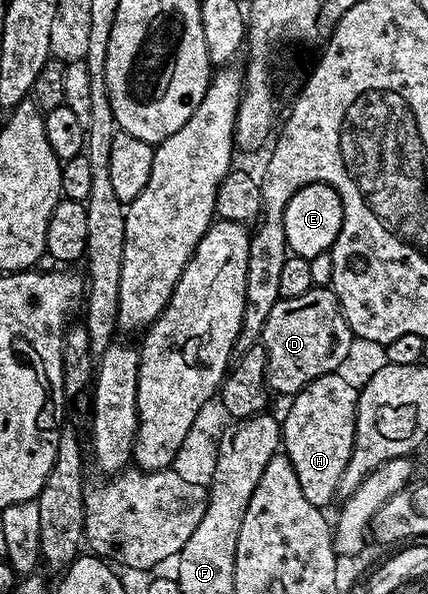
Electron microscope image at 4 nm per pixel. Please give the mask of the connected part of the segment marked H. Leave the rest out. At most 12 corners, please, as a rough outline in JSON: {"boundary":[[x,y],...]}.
{"boundary":[[339,371],[282,420],[306,502],[327,504],[354,446],[357,385]]}

